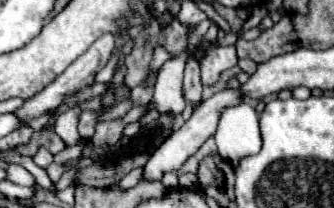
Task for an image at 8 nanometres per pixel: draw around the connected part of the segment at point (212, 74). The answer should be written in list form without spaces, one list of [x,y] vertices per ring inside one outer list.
[[[210,46],[206,52],[198,54],[198,62],[202,68],[202,82],[214,84],[218,80],[218,74],[226,68],[232,68],[238,63],[236,48],[230,46]]]

